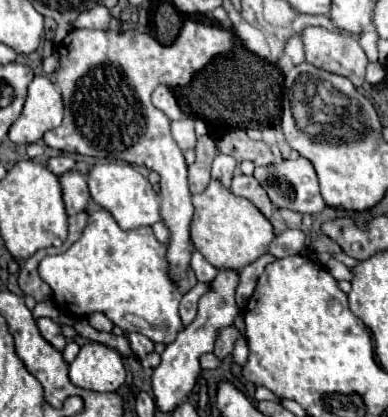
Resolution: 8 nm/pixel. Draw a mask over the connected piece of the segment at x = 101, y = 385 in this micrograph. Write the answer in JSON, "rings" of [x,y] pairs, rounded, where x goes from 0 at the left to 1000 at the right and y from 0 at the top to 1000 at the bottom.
{"rings":[[[224,820],[178,873],[178,911],[240,940],[302,940],[322,916],[317,863],[271,825]]]}

